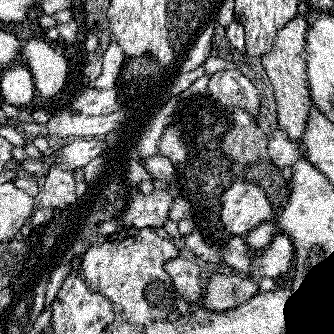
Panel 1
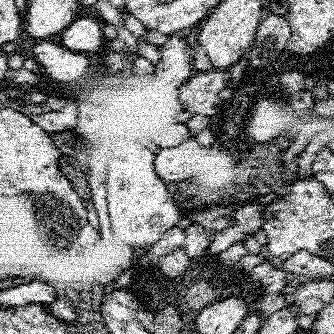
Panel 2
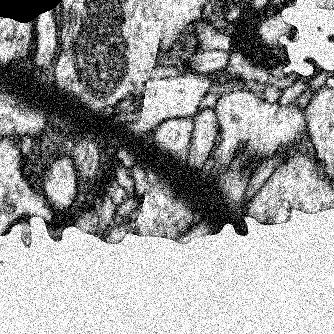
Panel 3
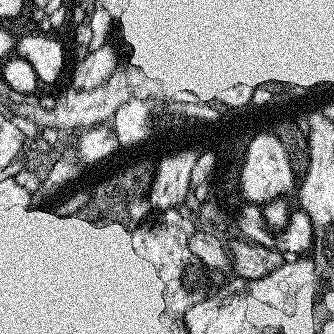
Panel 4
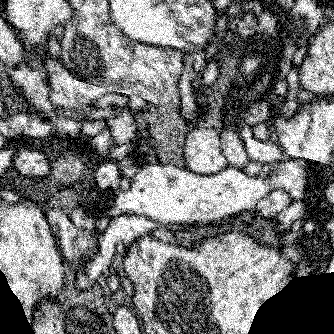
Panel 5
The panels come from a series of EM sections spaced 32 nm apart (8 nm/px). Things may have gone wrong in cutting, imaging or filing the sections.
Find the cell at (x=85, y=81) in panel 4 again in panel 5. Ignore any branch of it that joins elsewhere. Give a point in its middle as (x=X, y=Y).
(x=272, y=204)

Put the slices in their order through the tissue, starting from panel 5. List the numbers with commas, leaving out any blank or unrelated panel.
5, 3, 2, 1, 4

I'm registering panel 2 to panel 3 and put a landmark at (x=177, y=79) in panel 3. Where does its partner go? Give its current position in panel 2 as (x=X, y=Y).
(x=110, y=159)

